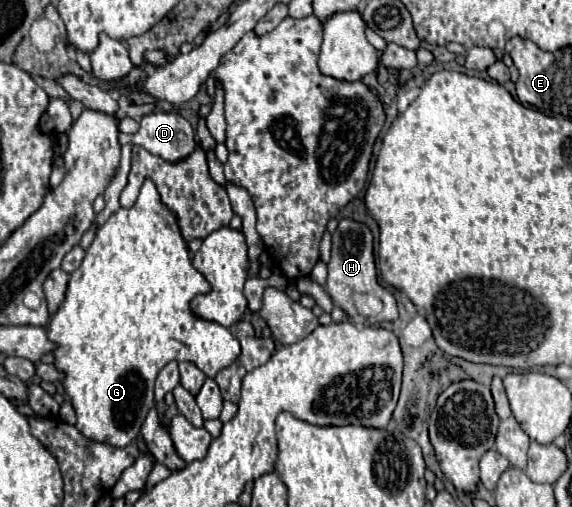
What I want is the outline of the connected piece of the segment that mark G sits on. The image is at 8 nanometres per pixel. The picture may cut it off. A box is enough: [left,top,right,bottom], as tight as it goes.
[49,178,241,448]

